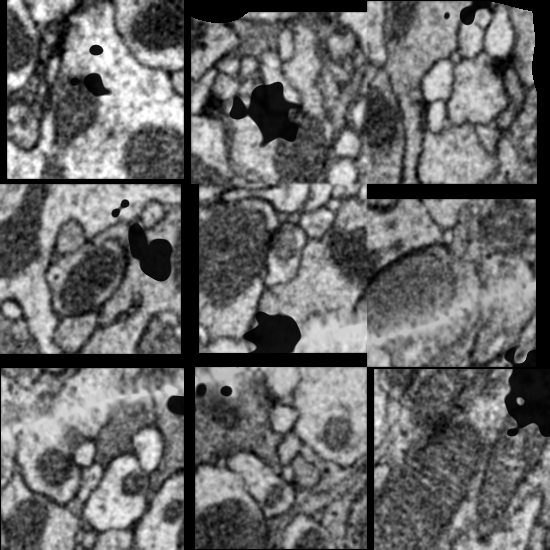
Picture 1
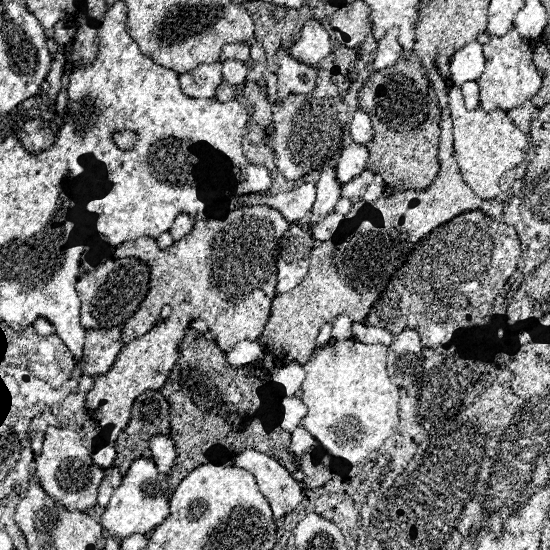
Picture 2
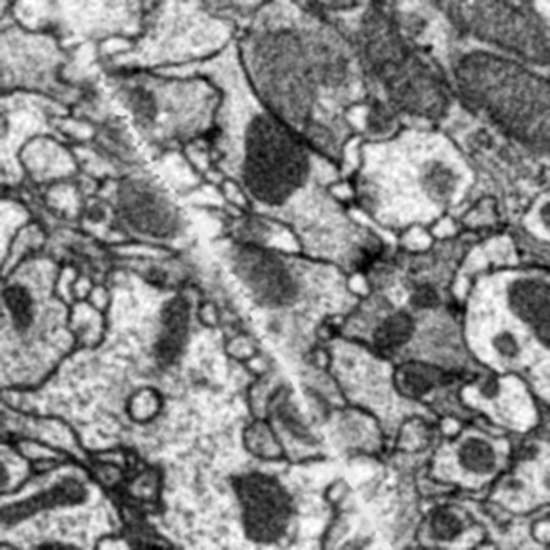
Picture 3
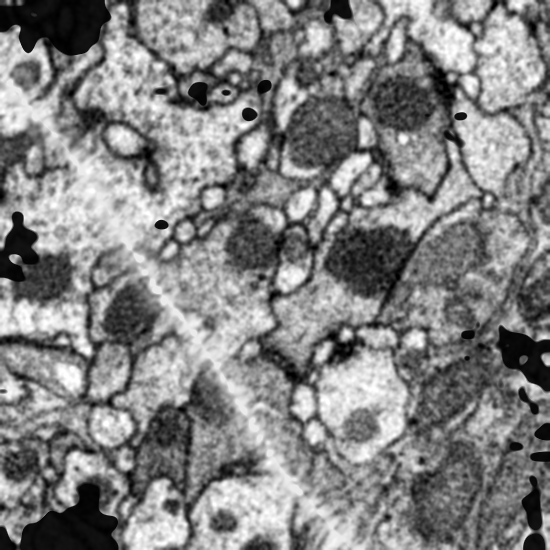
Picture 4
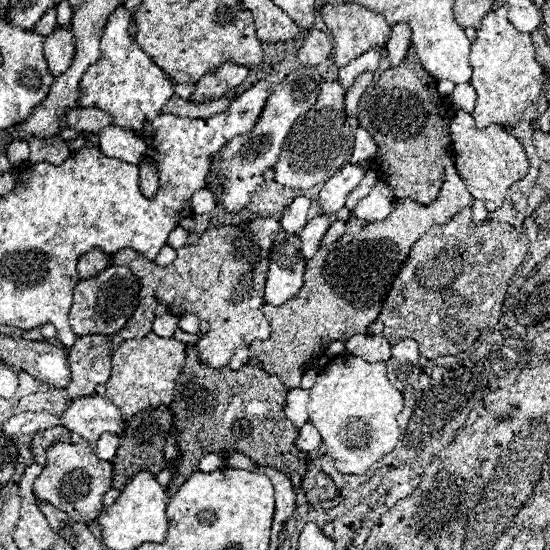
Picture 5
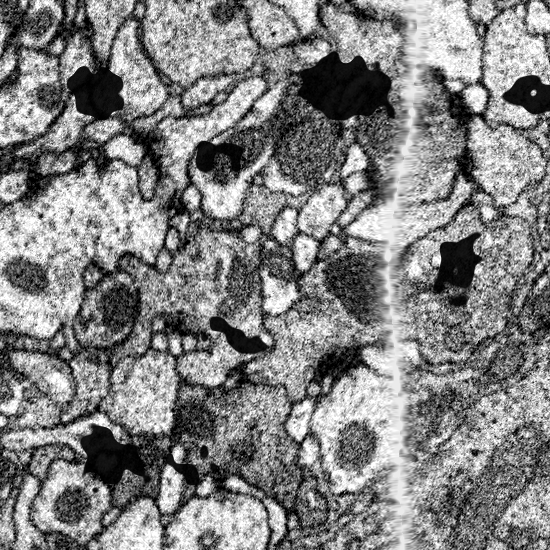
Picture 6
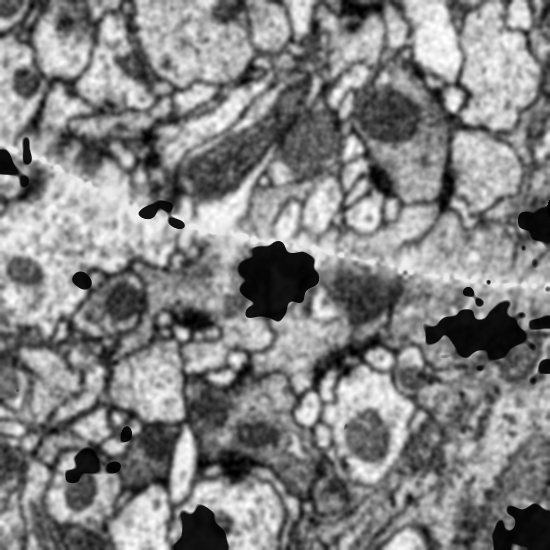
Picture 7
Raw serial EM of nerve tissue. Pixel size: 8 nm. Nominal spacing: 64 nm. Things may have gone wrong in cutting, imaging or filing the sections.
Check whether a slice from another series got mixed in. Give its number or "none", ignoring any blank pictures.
none

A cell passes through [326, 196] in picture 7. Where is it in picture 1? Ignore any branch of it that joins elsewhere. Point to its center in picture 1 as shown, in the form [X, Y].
[342, 177]

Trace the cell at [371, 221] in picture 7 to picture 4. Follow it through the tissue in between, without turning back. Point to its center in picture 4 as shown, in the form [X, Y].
[381, 196]

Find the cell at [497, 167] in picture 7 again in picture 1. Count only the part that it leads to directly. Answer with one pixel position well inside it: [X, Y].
[452, 163]

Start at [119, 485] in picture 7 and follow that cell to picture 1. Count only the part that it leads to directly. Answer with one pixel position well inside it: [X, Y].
[47, 463]

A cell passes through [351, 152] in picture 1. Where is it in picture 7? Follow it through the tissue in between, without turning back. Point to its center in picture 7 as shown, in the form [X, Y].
[354, 147]

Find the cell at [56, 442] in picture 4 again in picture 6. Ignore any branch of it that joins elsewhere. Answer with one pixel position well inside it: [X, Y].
[40, 460]

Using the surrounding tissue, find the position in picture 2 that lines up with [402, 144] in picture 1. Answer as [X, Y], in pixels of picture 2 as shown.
[436, 127]

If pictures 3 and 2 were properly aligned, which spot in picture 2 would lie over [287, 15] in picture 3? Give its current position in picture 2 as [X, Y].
[503, 259]

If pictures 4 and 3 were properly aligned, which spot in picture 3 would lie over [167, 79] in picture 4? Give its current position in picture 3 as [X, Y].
[82, 357]

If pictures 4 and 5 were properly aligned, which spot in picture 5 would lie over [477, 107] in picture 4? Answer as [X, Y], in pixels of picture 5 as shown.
[474, 116]

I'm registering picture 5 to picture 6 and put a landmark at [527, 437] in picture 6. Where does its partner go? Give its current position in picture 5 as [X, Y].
[532, 442]

